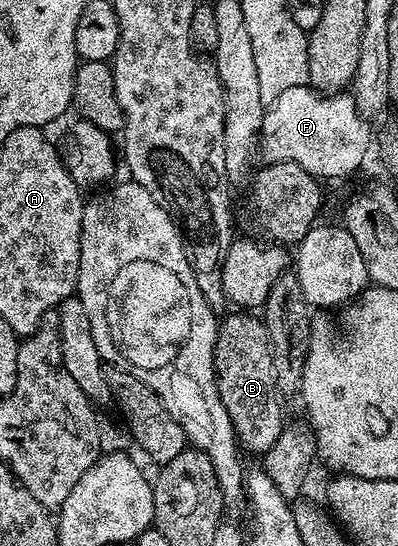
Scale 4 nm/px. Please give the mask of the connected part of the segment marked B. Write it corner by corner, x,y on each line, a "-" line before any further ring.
249,312
233,313
237,314
228,313
218,325
213,355
216,384
220,401
226,407
236,430
238,443
244,451
249,450
261,456
278,441
285,425
274,356
264,321

